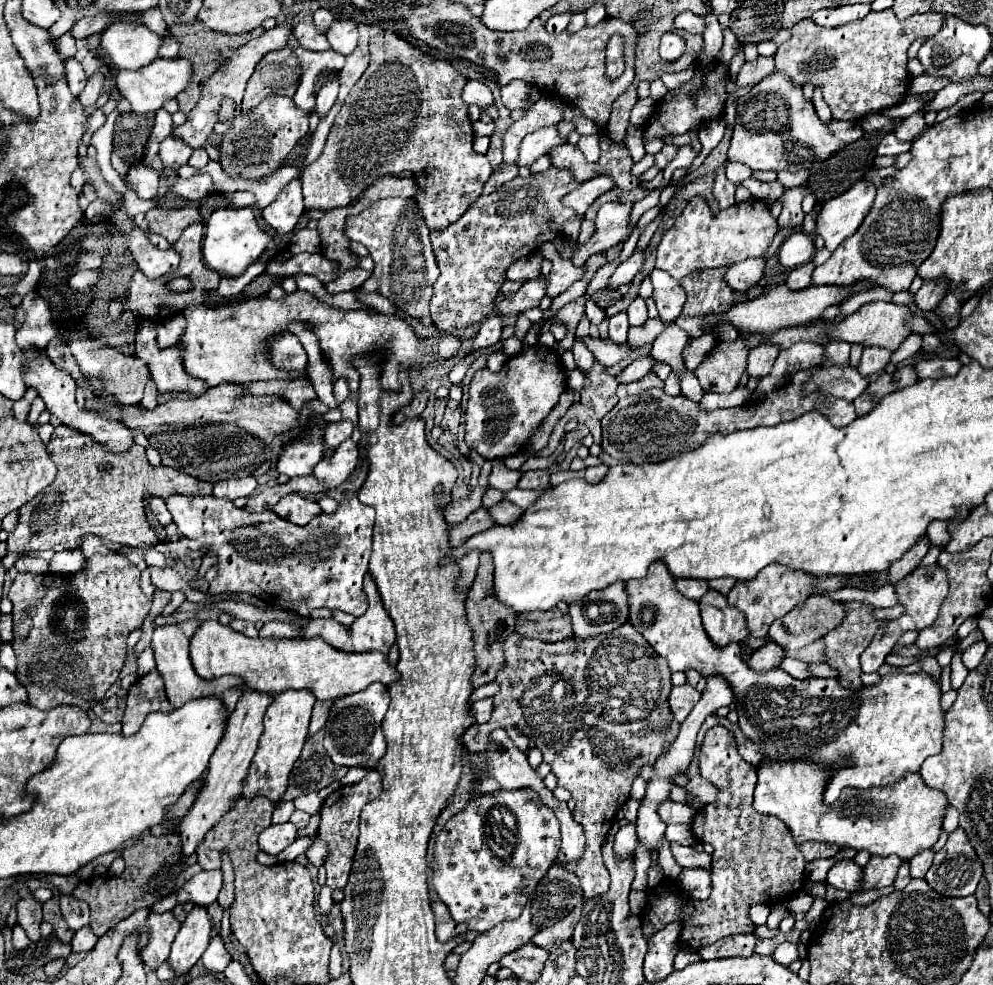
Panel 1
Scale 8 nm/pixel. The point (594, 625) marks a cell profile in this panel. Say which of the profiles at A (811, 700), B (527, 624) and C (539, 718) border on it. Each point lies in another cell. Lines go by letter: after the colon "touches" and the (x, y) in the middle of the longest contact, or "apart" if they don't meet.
A: touches (628, 600)
B: touches (570, 620)
C: touches (601, 633)

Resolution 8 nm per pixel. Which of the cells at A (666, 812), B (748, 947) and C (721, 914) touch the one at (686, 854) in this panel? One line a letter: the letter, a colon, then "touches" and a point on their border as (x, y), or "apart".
A: apart
B: apart
C: touches (713, 862)

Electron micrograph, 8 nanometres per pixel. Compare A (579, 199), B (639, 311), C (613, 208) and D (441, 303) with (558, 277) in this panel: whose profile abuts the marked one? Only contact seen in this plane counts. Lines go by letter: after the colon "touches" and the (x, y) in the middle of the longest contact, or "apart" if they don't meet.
A: apart
B: apart
C: touches (575, 264)
D: touches (545, 242)

